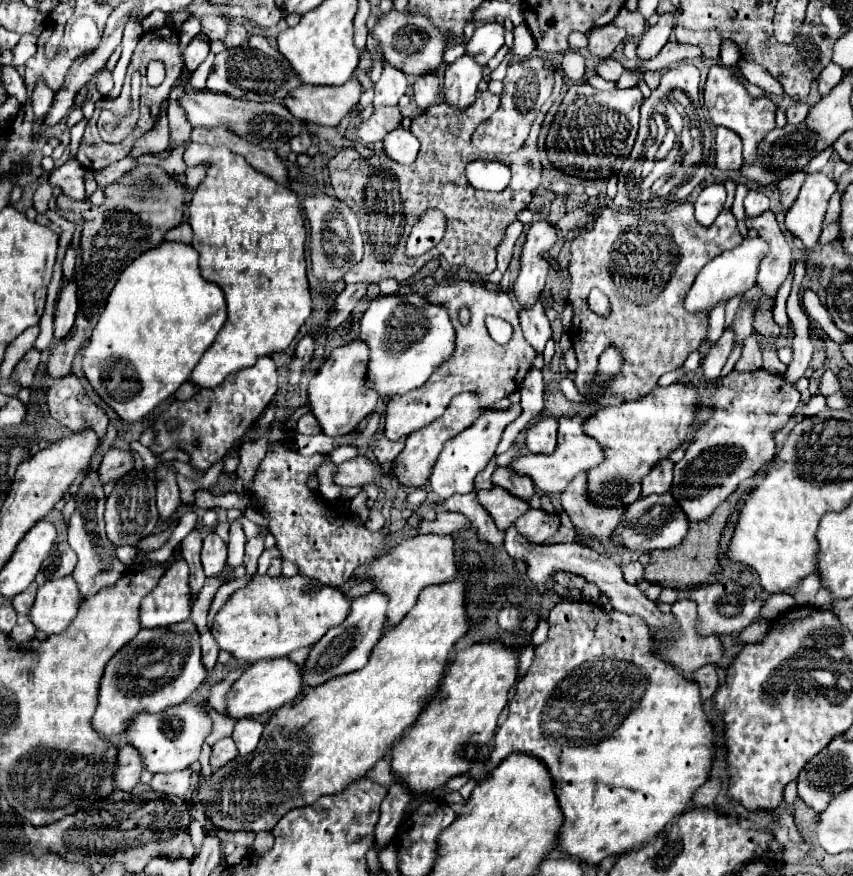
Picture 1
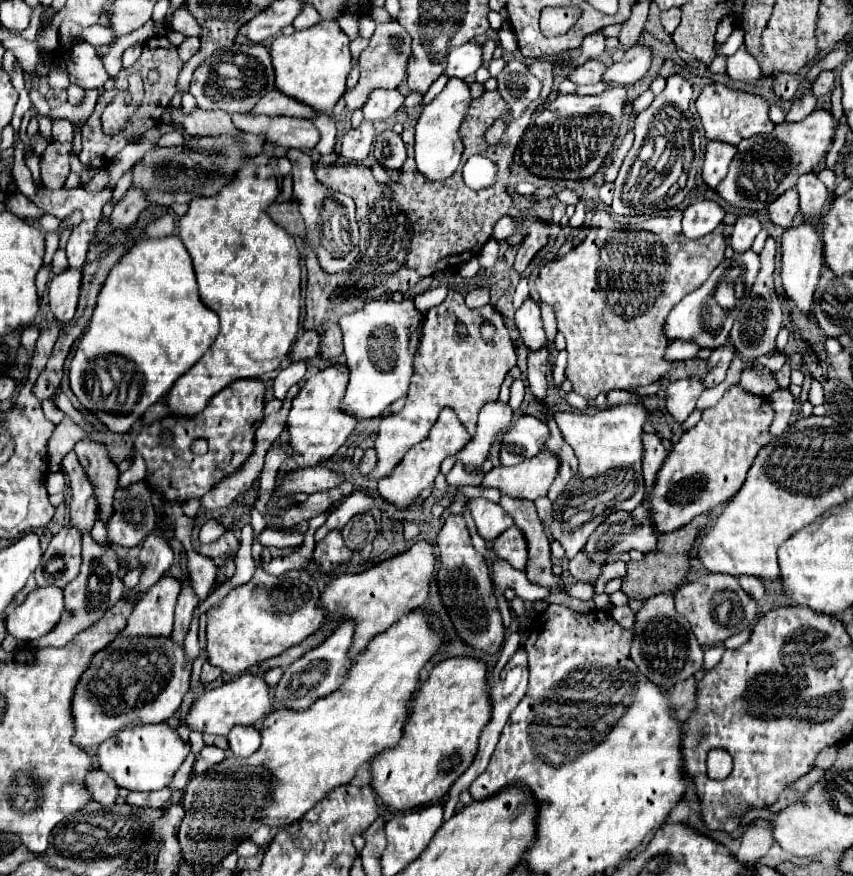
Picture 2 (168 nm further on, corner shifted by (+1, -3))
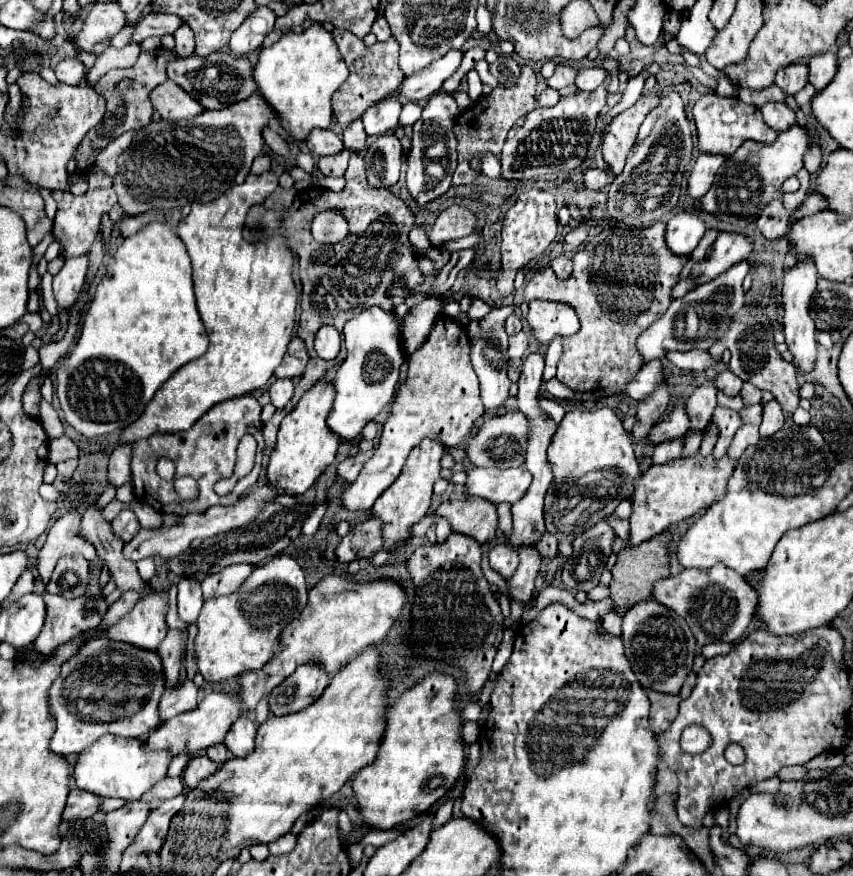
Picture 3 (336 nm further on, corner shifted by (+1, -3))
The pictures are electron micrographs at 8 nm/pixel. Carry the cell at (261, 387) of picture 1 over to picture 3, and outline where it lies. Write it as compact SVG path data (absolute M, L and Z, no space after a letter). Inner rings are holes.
M243 395L243 397L235 397L231 401L223 401L219 405L215 405L213 409L209 409L191 429L175 433L175 435L163 435L163 433L155 433L149 439L137 441L131 445L131 483L133 483L133 493L135 499L139 503L145 503L149 507L153 507L159 513L173 513L173 515L187 515L187 513L203 513L207 511L211 505L225 505L231 507L235 505L255 483L257 477L261 473L261 453L265 447L263 441L263 433L261 433L261 407L257 403L255 397L251 395ZM249 433L257 439L257 459L255 459L255 467L249 475L245 475L245 479L239 479L233 493L229 497L219 497L213 491L213 485L219 479L231 477L233 469L235 469L235 451L237 445L241 441L241 437ZM159 457L169 457L175 463L175 479L179 477L193 477L199 483L199 499L197 501L183 501L175 489L173 489L173 481L163 481L157 471L155 465L159 461Z

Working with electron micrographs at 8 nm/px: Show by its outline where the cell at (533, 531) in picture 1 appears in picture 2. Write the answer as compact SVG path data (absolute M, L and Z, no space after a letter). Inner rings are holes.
M509 527L495 539L495 555L499 559L509 561L515 569L525 571L527 565L527 543L523 539L523 531L519 527Z

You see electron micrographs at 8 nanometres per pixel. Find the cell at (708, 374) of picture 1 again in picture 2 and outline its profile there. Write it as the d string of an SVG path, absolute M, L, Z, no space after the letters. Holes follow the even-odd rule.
M695 373L689 379L669 383L667 387L667 409L677 421L685 421L695 409L695 403L703 391L703 375Z

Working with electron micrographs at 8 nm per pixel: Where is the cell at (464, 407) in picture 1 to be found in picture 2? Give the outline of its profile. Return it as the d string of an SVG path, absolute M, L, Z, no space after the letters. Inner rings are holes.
M449 407L443 409L439 413L439 419L437 423L433 425L433 429L429 431L427 439L423 439L421 443L417 443L415 447L411 447L407 451L407 455L403 457L403 461L399 461L395 465L395 471L391 471L391 475L383 477L377 485L377 491L383 499L387 499L389 503L397 505L399 509L405 509L409 505L413 505L413 501L417 499L417 495L423 491L423 489L429 489L433 487L433 479L435 475L439 473L439 465L445 457L449 455L455 455L465 443L469 441L469 435L467 435L467 429L463 427L463 423L459 423L459 417L455 415L455 411L451 411Z

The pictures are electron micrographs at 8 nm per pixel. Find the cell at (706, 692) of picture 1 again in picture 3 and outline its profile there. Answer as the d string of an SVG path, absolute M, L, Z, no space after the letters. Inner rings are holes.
M647 689L647 697L651 701L649 729L653 731L653 735L661 735L671 727L673 719L677 717L681 697L679 695L661 695L651 689Z

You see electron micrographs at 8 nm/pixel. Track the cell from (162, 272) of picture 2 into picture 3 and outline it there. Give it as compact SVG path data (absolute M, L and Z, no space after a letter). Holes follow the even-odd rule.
M149 223L135 235L123 239L109 259L103 279L83 317L83 329L73 351L57 369L57 397L65 421L83 437L93 439L121 431L137 421L155 391L185 363L201 357L209 347L209 337L197 313L191 261L179 235L167 223Z

